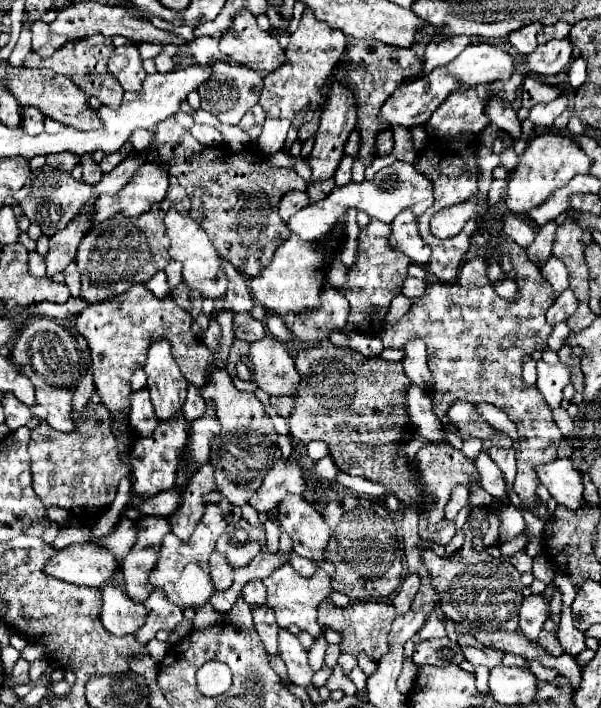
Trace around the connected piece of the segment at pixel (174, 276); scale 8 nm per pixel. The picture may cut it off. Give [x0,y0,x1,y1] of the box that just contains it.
[164,260,182,290]

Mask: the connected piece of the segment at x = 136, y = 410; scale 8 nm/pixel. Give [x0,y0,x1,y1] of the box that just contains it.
[130,388,158,436]

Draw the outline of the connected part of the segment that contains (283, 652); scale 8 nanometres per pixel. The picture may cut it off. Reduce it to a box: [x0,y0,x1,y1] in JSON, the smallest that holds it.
[278,628,314,686]

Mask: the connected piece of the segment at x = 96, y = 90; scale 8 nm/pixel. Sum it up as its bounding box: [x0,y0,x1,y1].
[24,36,122,108]

